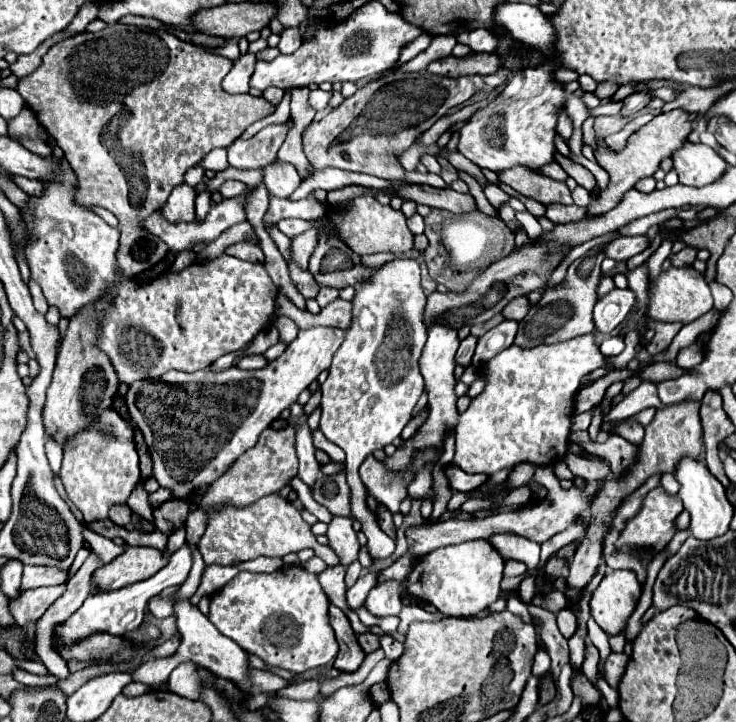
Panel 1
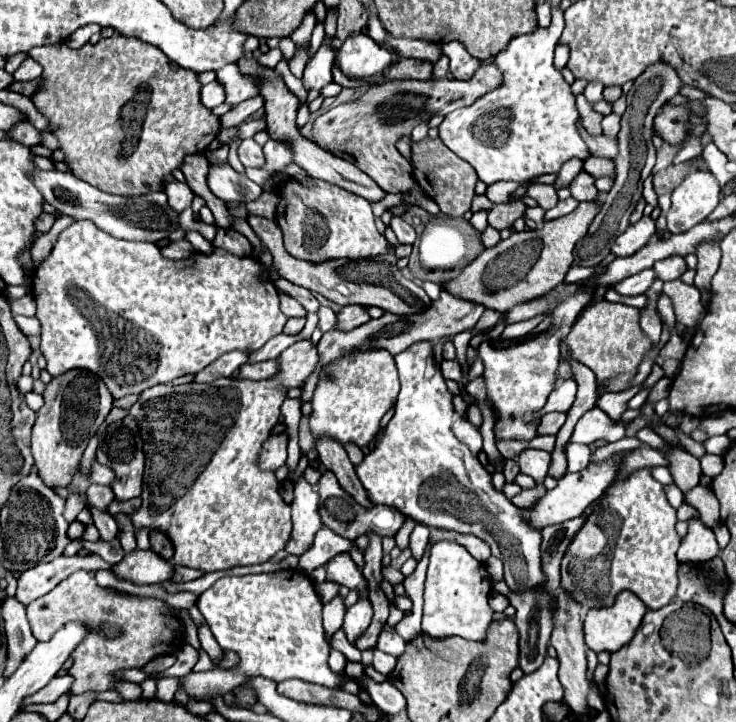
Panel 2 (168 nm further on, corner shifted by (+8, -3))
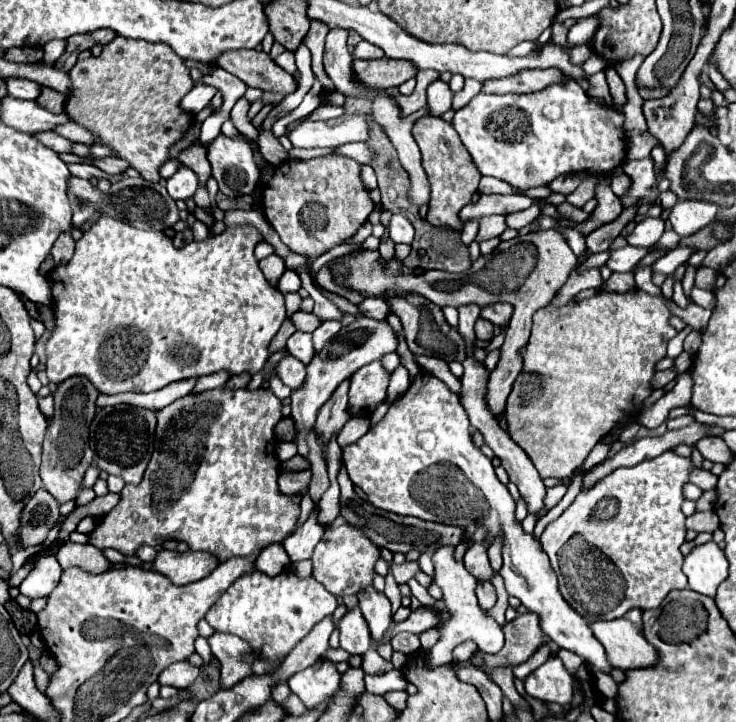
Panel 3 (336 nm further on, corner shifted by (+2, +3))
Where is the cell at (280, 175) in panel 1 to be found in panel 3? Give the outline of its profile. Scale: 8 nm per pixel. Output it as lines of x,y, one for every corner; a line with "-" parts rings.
341,116
325,122
303,122
287,134
295,148
333,148
345,142
367,140
365,116

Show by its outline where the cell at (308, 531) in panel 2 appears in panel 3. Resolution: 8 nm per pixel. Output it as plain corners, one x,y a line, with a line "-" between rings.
315,502
309,518
283,542
283,548
287,556
291,558
291,562
311,558
315,544
319,544
319,538
323,538
323,530
327,530
327,526
329,524
319,522
319,506

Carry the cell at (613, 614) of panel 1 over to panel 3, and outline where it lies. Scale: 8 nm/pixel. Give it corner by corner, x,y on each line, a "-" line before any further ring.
629,610
623,618
591,624
591,630
603,644
611,666
629,670
647,668
657,662
657,650
643,636
641,614
643,610

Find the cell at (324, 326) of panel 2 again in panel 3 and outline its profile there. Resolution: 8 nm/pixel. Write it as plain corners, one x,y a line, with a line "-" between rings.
323,320
321,326
313,332
313,342
315,342
315,352
319,352
323,348
323,344
333,338
337,332
341,330
341,322
339,320

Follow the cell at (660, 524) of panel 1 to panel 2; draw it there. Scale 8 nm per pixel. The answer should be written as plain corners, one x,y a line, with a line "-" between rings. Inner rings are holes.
651,468
631,472
625,480
613,482
593,506
587,522
573,536
561,558
561,590
585,610
613,606
619,592
633,592
647,608
669,604
679,586
675,552
681,544
675,532
677,510
669,504
663,484
651,476
-
605,570
611,586
605,586

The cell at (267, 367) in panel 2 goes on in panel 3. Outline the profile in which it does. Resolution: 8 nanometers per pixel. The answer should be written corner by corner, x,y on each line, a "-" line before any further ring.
285,354
279,364
275,366
275,372
277,376
281,378
283,384
287,384
291,390
295,390
297,386
303,384
303,378
305,378
305,364
299,362
297,358
293,358
291,354

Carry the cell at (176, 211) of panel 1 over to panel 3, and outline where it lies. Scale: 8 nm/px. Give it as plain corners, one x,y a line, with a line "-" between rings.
181,166
169,180
167,180
167,192
169,192
169,196
173,198
173,200
187,200
187,198
191,198
193,194
195,194
195,190
197,190
197,178
195,178
195,174
189,170
189,168
185,168
185,166

